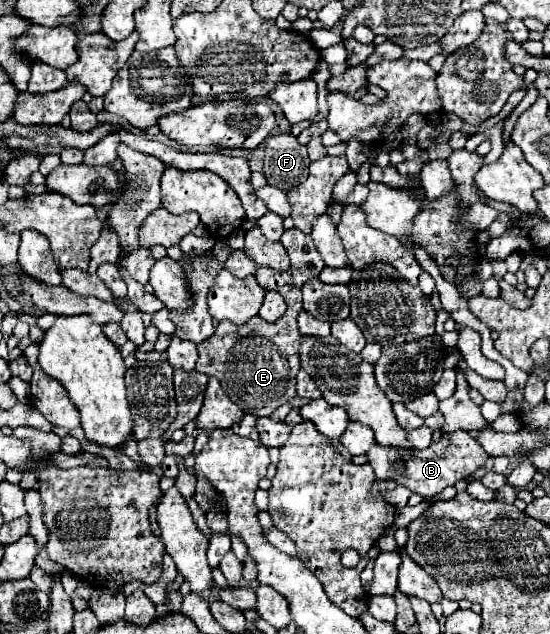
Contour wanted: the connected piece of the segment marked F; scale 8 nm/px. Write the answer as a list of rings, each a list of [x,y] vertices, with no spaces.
[[[274,134],[266,140],[264,176],[270,186],[288,188],[304,182],[308,176],[308,152],[294,134]]]

